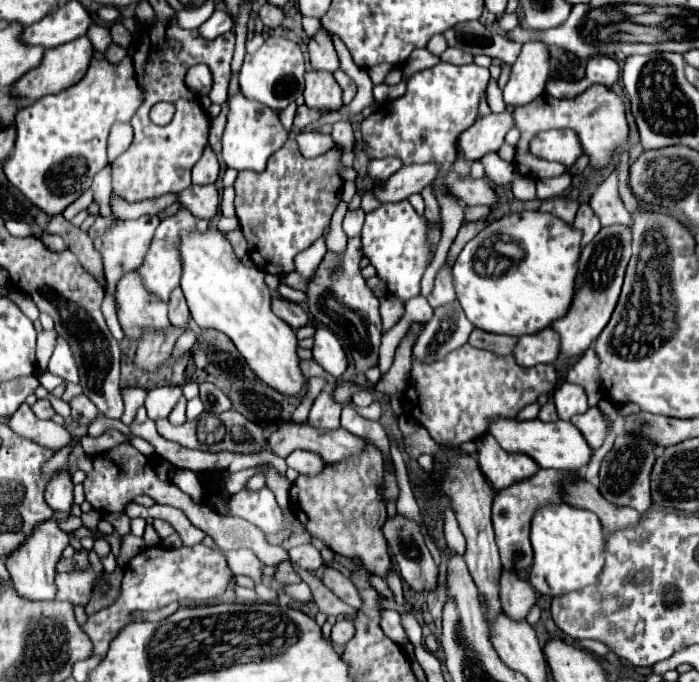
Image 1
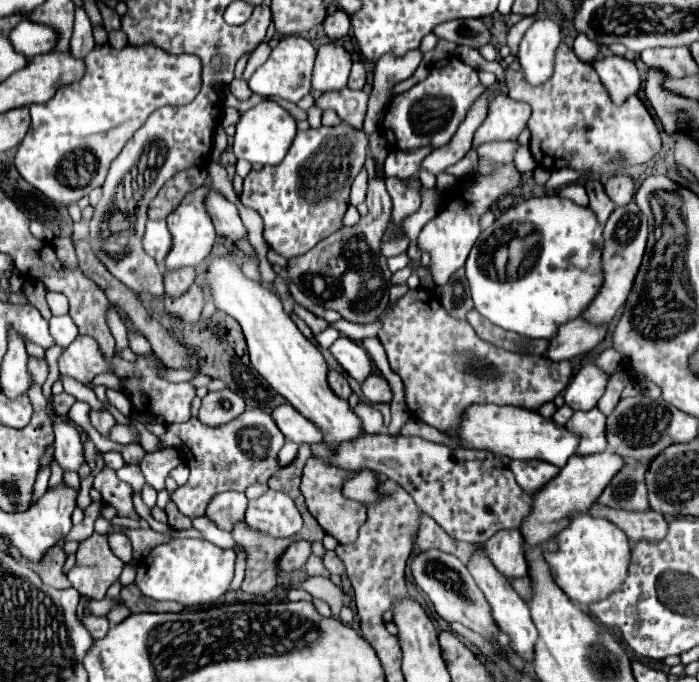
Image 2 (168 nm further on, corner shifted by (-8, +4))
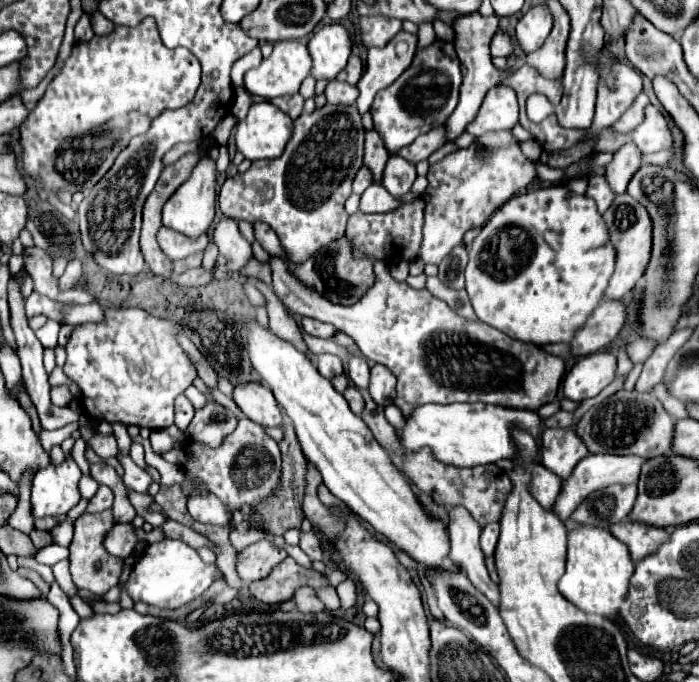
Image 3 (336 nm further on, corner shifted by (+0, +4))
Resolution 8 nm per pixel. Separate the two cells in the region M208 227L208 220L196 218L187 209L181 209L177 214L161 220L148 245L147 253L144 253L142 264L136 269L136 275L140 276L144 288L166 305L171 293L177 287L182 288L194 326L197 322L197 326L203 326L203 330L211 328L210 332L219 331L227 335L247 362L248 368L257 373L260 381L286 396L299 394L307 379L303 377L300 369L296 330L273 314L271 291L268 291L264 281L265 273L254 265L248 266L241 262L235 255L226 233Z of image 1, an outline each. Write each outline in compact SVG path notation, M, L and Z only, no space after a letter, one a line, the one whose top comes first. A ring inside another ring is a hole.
M181 209L177 214L161 220L159 227L148 245L147 253L144 253L142 264L136 269L136 275L140 276L140 281L149 293L160 303L168 305L171 293L180 287L182 276L182 263L178 251L179 234L181 231L205 231L209 227L209 221L196 218L187 209Z
M219 229L181 231L179 238L178 251L180 263L182 263L180 288L182 288L194 326L197 322L197 326L203 326L203 330L211 328L210 332L219 331L227 335L247 362L248 368L257 373L260 381L271 385L271 388L275 388L286 396L299 394L307 379L303 377L300 369L296 330L273 314L271 291L268 291L264 281L265 273L254 265L248 266L241 262L242 260L235 255L226 233L220 232Z

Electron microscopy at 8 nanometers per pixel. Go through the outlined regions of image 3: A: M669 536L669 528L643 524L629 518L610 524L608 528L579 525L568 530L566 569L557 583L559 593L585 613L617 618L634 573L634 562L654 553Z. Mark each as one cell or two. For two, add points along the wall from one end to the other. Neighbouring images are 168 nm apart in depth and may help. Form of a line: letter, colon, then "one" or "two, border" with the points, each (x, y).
A: two, border (607, 529), (626, 546), (633, 562)

